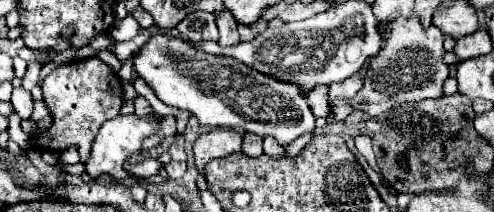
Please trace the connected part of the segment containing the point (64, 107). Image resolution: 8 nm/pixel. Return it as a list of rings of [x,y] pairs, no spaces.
[[[100,58],[76,60],[72,64],[54,68],[42,82],[42,92],[54,122],[46,132],[40,134],[38,140],[40,146],[44,150],[56,150],[56,152],[76,146],[80,152],[80,160],[86,162],[90,158],[90,146],[100,126],[106,120],[118,116],[118,110],[122,106],[120,78]]]

